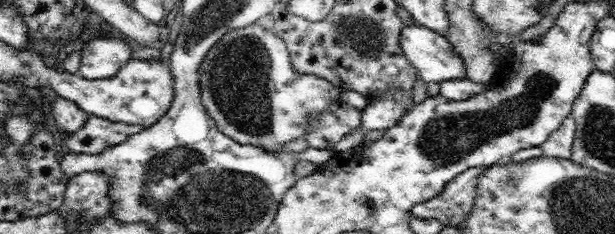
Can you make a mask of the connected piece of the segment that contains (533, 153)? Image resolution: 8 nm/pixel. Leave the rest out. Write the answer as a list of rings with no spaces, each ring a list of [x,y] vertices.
[[[572,113],[563,120],[561,127],[549,135],[542,145],[521,149],[511,156],[508,161],[519,162],[536,157],[558,157],[570,159],[576,131],[576,121]]]

